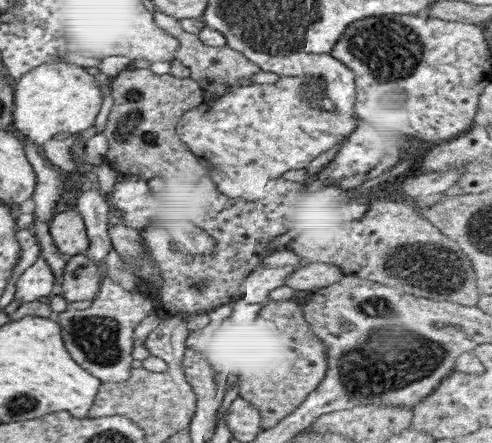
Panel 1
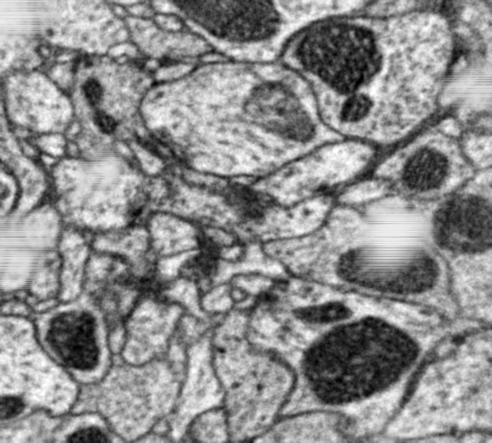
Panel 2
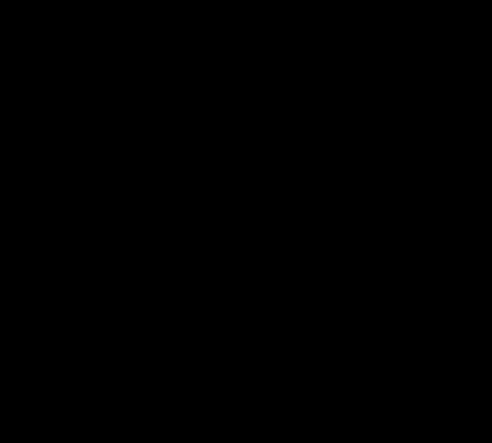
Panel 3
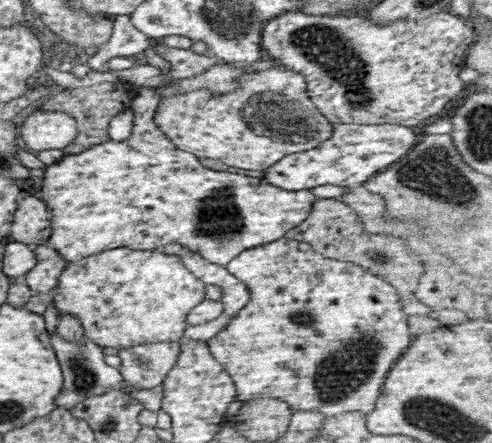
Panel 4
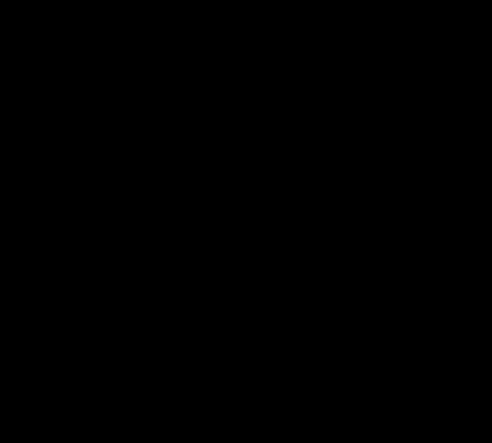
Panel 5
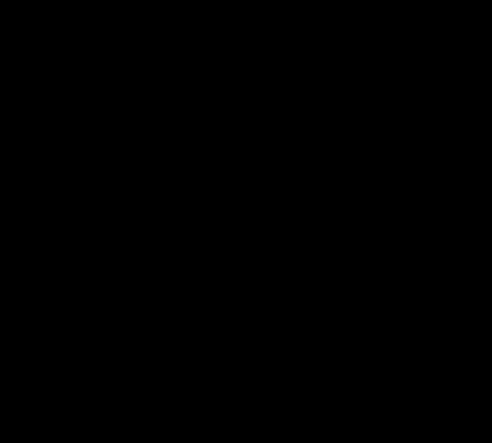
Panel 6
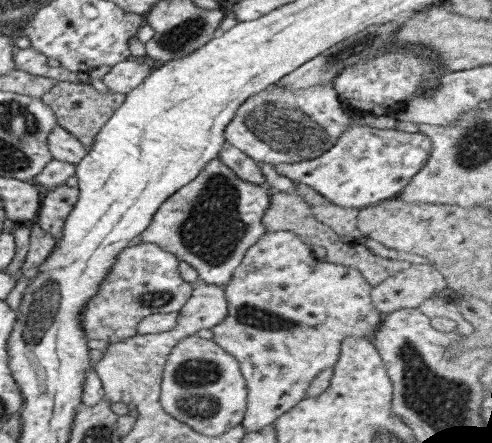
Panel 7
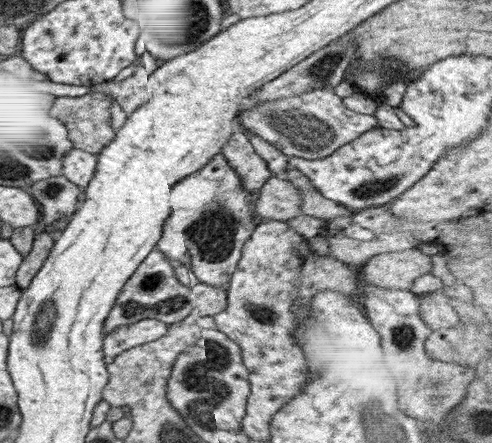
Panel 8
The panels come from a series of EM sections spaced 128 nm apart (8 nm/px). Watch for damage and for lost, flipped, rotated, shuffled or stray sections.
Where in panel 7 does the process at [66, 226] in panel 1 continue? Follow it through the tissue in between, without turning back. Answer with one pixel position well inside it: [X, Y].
[20, 201]

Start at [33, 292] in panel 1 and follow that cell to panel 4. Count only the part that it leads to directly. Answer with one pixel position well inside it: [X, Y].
[17, 258]

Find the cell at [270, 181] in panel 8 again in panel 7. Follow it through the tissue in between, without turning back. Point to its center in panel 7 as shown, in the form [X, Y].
[287, 213]

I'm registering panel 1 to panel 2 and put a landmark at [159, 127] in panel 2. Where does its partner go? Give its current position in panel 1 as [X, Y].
[200, 145]

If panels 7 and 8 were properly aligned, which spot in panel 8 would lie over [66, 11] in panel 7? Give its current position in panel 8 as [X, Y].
[71, 20]

